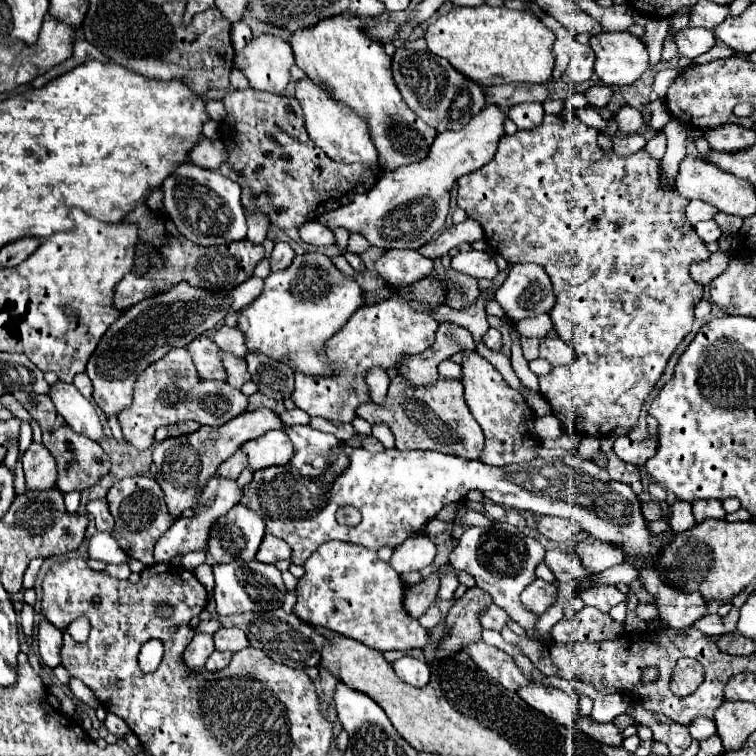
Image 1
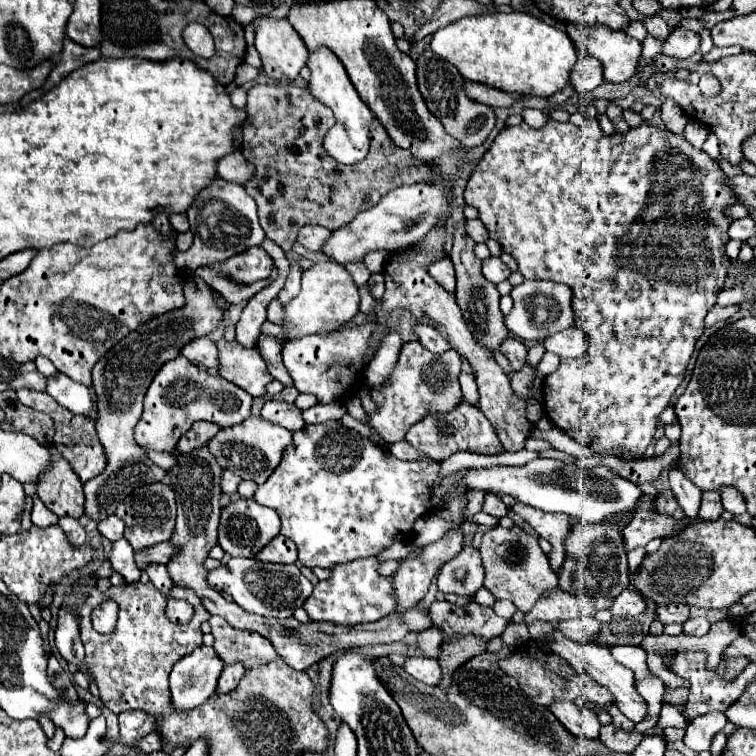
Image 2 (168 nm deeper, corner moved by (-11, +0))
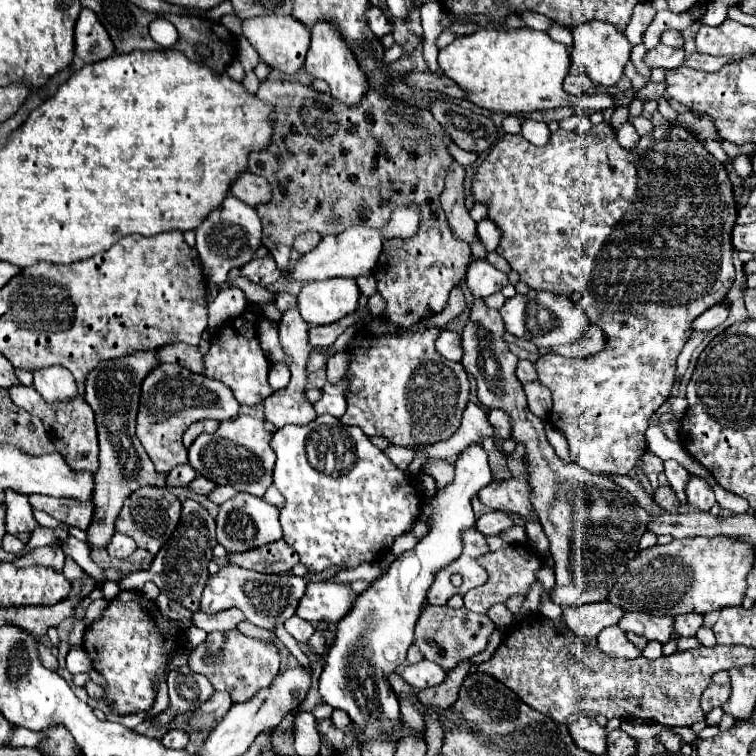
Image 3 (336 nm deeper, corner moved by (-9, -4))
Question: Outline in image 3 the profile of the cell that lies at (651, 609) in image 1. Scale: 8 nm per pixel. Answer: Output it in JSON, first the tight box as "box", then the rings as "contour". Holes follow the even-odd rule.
{"box":[675,614,703,636],"contour":[[[683,614],[681,618],[675,618],[675,632],[679,636],[695,636],[701,626],[703,626],[701,614]]]}

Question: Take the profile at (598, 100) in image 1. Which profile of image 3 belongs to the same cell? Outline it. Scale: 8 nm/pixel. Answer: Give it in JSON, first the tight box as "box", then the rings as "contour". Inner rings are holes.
{"box":[617,122,639,148],"contour":[[[625,122],[619,130],[617,130],[617,138],[619,138],[619,144],[625,146],[625,148],[635,148],[637,142],[639,142],[639,134],[635,132],[633,124]]]}

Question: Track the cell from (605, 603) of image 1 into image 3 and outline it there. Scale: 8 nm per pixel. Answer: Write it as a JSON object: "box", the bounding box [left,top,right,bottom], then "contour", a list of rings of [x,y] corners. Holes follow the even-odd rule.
{"box":[619,612,675,644],"contour":[[[625,612],[625,616],[619,622],[619,628],[625,632],[635,632],[639,636],[645,636],[647,640],[657,640],[661,644],[669,642],[675,634],[673,630],[673,618],[665,616],[653,616],[643,612]]]}

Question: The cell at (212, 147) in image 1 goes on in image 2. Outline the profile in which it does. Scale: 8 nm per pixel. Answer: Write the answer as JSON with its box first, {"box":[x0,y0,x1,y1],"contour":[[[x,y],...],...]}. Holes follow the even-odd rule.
{"box":[217,150,255,184],"contour":[[[233,150],[217,162],[217,176],[235,184],[245,184],[255,174],[255,168],[247,164],[241,150]]]}

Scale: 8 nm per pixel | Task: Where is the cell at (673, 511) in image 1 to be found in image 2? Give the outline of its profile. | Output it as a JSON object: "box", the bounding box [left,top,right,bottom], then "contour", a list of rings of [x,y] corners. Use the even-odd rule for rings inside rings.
{"box":[669,470,701,518],"contour":[[[679,470],[669,472],[669,484],[671,484],[671,490],[673,490],[679,506],[683,508],[685,516],[697,518],[697,512],[701,506],[701,490],[697,486],[693,486],[693,482],[687,480],[683,476],[683,472],[679,472]]]}

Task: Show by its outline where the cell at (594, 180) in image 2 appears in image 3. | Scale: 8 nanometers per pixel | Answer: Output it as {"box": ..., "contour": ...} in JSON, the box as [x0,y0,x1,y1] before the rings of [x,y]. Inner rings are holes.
{"box":[473,122,739,476],"contour":[[[603,122],[593,126],[589,132],[579,134],[579,132],[569,132],[569,130],[557,130],[551,134],[551,140],[547,146],[531,146],[521,134],[503,134],[499,142],[491,148],[487,158],[481,162],[477,168],[477,174],[473,178],[473,198],[475,202],[485,202],[489,206],[489,218],[499,226],[501,230],[501,242],[497,246],[497,254],[503,256],[509,266],[519,274],[519,280],[525,282],[533,290],[547,290],[553,294],[569,296],[573,302],[577,302],[583,312],[587,314],[591,324],[597,324],[605,330],[607,344],[603,352],[591,356],[591,358],[569,359],[560,355],[548,353],[541,356],[535,366],[539,374],[539,382],[547,386],[553,394],[553,412],[549,412],[547,422],[561,430],[569,442],[569,452],[573,462],[581,464],[593,474],[601,476],[613,476],[613,474],[627,474],[639,458],[647,452],[647,442],[645,442],[645,430],[649,426],[649,416],[669,398],[671,388],[675,384],[675,362],[677,356],[683,348],[683,344],[691,336],[691,322],[721,302],[731,288],[735,280],[735,268],[731,262],[733,254],[733,244],[731,244],[731,232],[735,226],[735,218],[739,212],[739,206],[733,198],[733,188],[727,176],[727,170],[721,162],[717,162],[701,142],[683,128],[677,126],[657,126],[653,132],[643,136],[639,144],[633,150],[625,150],[619,146],[615,130]]]}

